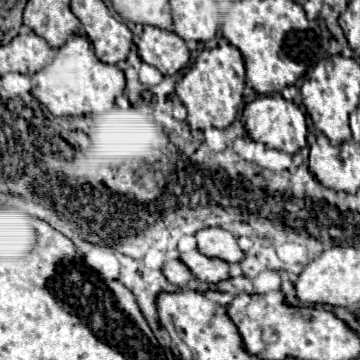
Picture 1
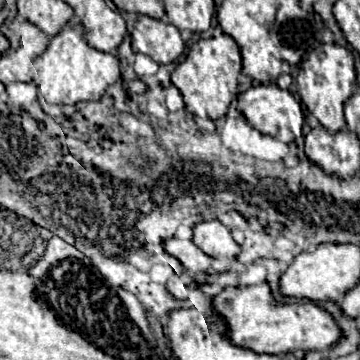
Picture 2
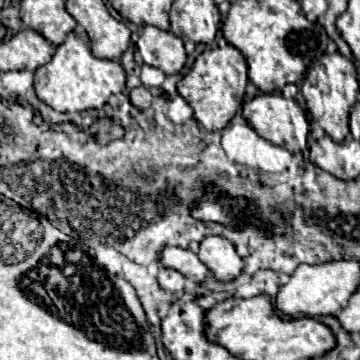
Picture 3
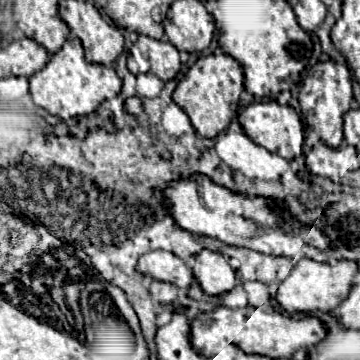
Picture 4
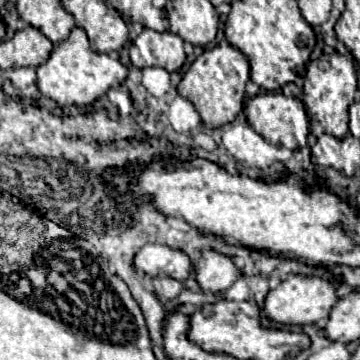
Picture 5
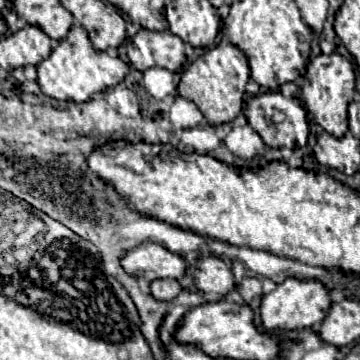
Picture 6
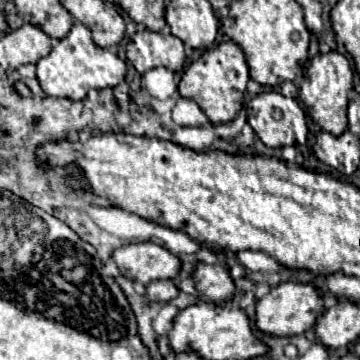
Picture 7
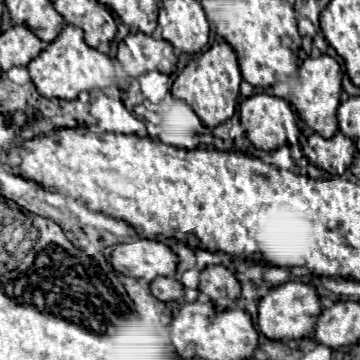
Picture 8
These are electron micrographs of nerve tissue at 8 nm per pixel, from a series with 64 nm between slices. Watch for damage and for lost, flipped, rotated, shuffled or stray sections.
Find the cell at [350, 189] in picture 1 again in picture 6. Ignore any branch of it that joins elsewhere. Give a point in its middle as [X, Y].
[345, 154]

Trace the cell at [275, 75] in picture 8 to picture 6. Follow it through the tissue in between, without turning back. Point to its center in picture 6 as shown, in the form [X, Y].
[265, 25]

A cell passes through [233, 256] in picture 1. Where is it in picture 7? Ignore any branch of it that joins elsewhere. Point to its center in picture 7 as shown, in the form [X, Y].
[213, 280]

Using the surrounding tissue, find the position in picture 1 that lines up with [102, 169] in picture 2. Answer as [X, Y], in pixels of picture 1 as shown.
[107, 179]

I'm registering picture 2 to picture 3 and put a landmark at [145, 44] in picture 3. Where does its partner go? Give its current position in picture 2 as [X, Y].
[140, 34]

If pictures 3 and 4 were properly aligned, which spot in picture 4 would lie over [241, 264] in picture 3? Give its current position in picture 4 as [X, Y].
[236, 272]

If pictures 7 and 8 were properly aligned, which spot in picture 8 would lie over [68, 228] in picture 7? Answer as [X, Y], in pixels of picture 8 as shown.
[60, 231]

